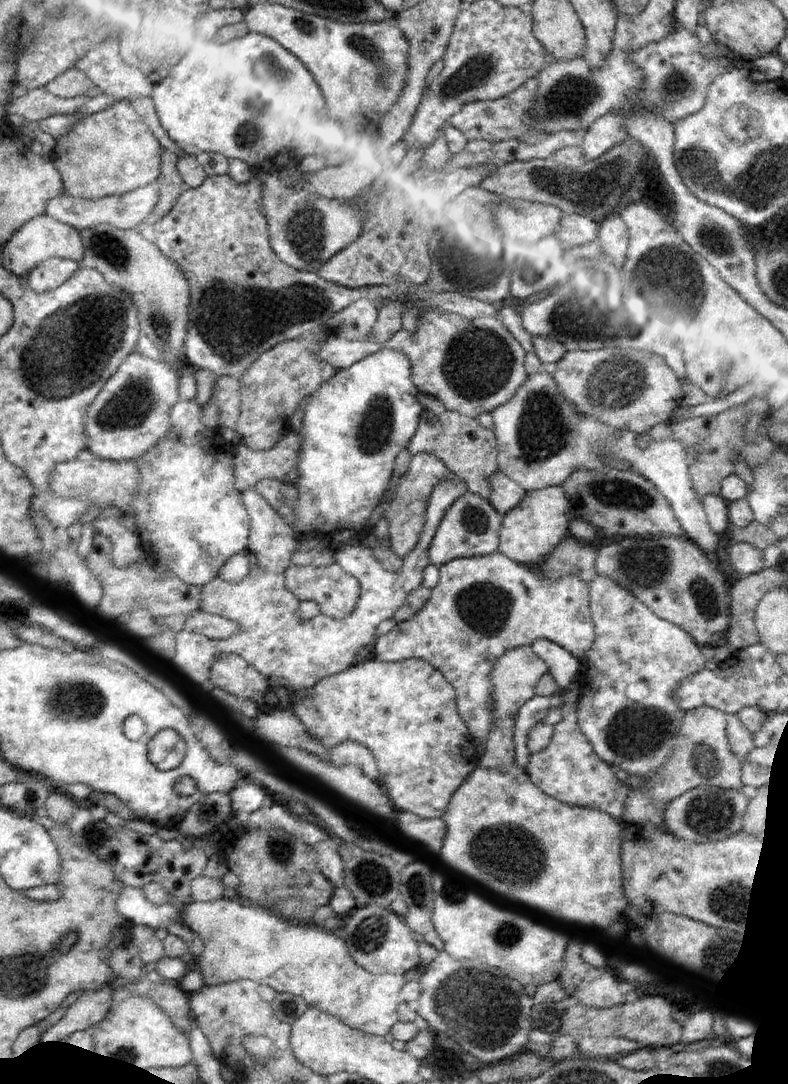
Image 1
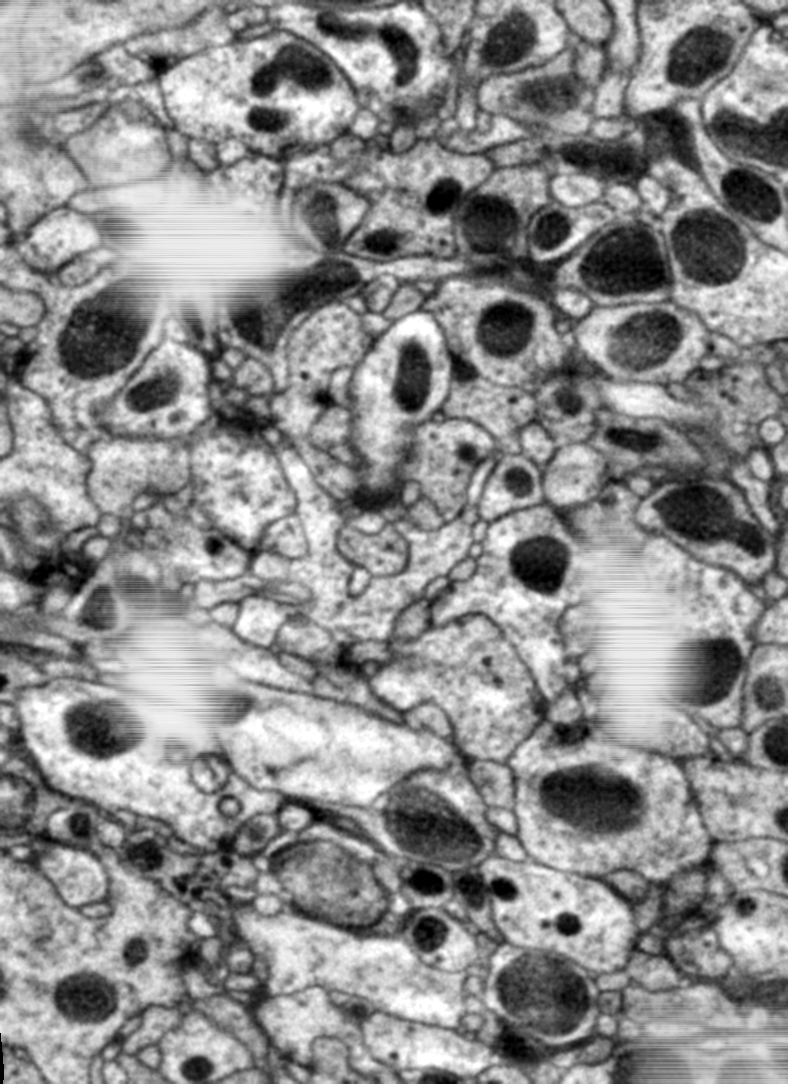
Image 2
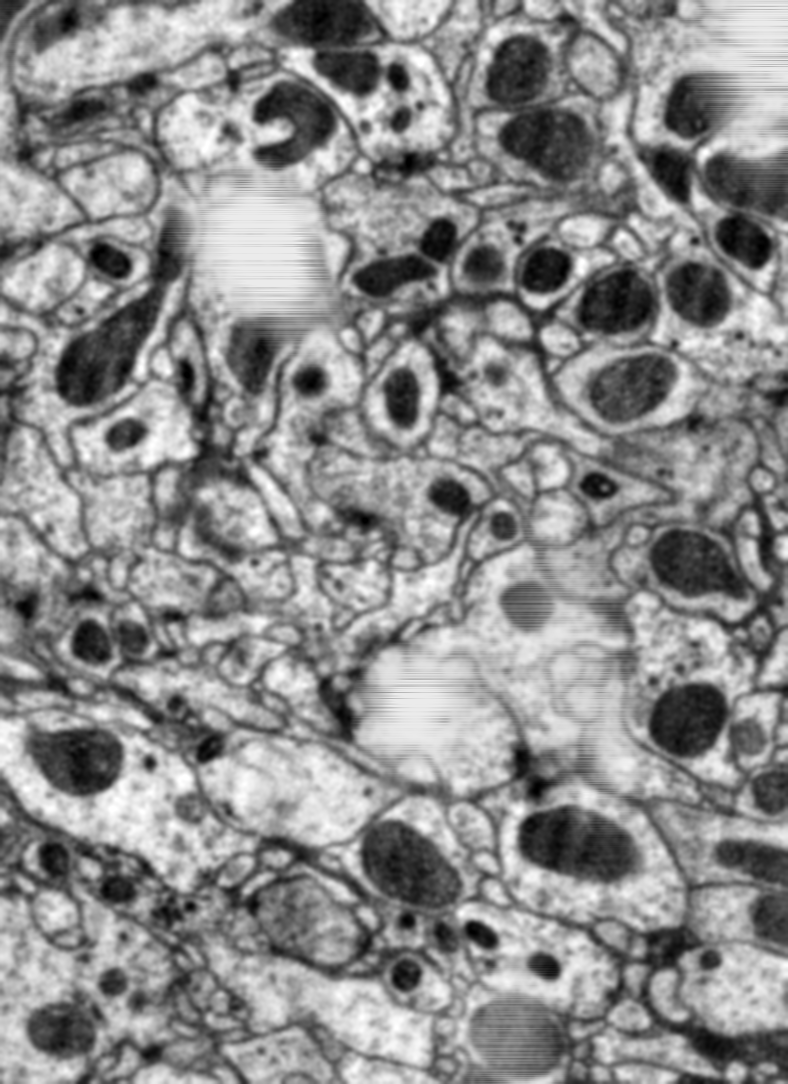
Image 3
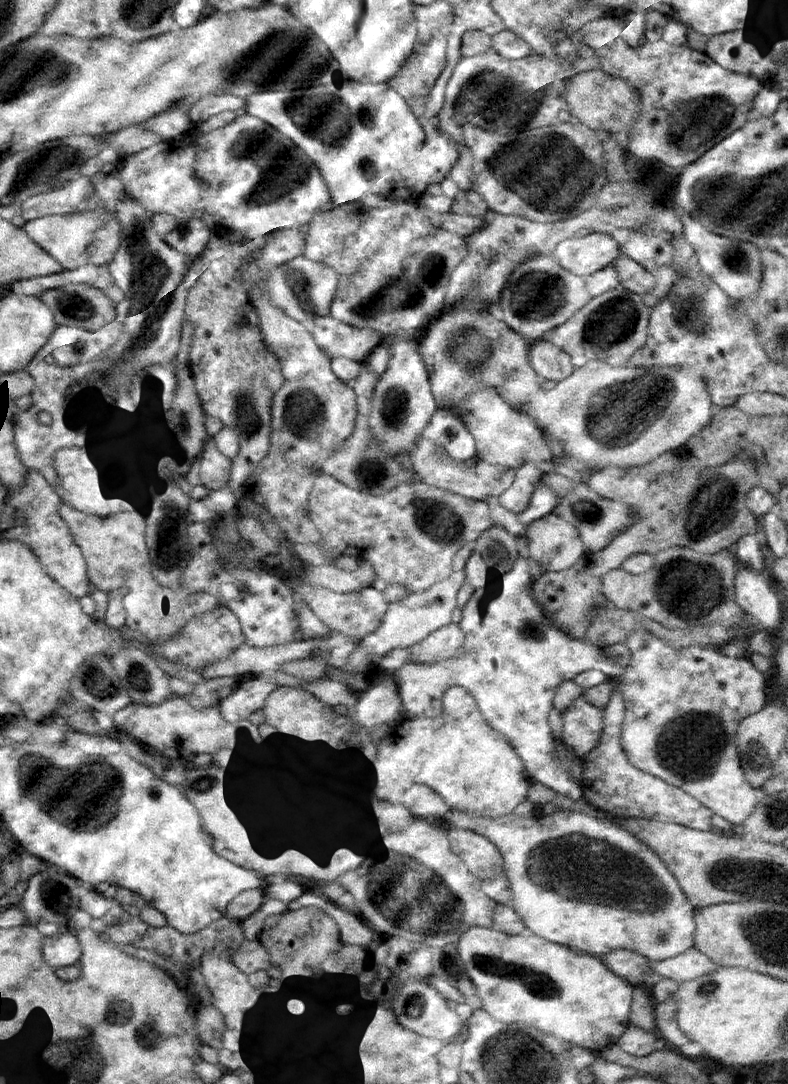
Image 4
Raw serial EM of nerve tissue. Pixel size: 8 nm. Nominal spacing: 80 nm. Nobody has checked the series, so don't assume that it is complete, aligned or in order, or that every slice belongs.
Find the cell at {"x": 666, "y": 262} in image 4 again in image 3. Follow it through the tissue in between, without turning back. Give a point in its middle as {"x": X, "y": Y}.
{"x": 653, "y": 234}

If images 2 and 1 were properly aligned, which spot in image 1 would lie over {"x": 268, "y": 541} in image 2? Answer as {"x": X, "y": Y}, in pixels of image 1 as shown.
{"x": 217, "y": 572}

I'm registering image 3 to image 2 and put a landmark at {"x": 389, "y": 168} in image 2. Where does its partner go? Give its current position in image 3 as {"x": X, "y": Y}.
{"x": 380, "y": 207}

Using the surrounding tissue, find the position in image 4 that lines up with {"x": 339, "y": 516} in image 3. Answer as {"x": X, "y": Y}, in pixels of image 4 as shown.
{"x": 334, "y": 546}

